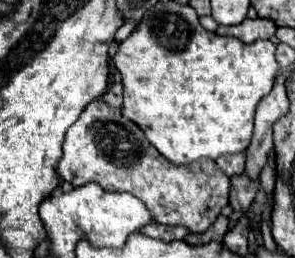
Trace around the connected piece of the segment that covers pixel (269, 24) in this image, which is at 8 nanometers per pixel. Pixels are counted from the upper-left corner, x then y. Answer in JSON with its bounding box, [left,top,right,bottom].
[217,19,277,43]

